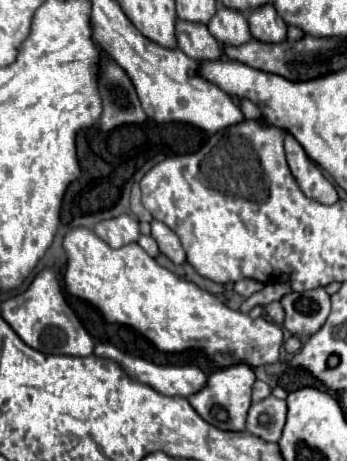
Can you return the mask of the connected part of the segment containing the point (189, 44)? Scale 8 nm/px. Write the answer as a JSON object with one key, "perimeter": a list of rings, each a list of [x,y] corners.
{"perimeter":[[[176,20],[176,48],[194,60],[218,58],[222,54],[220,44],[208,34],[204,24],[184,20]]]}

